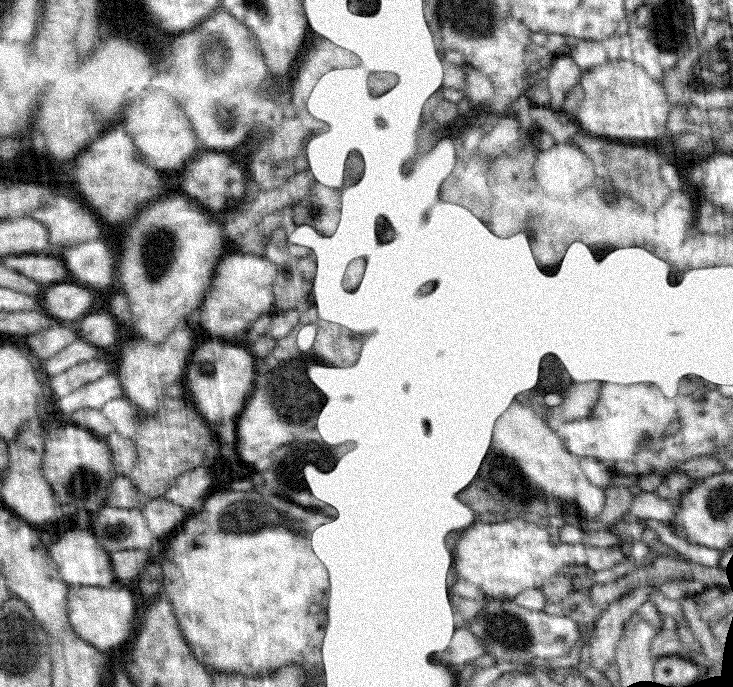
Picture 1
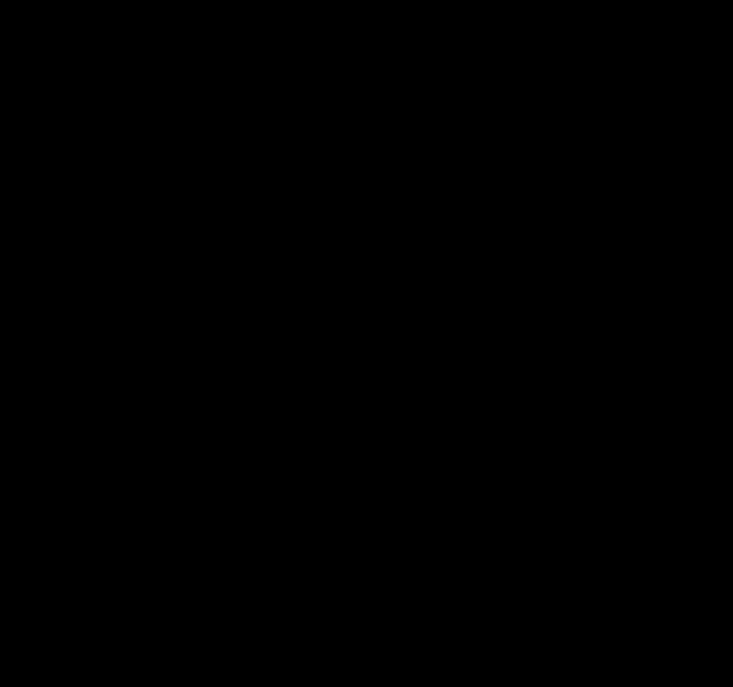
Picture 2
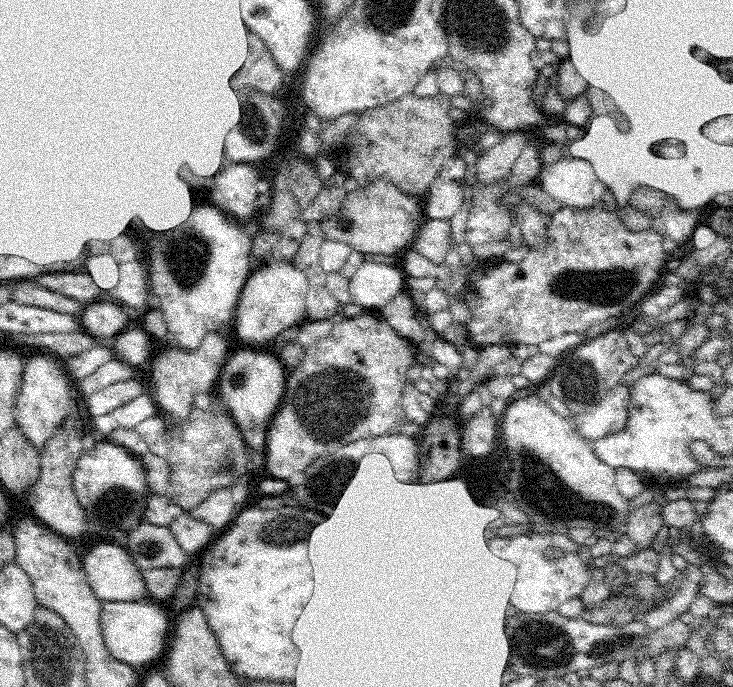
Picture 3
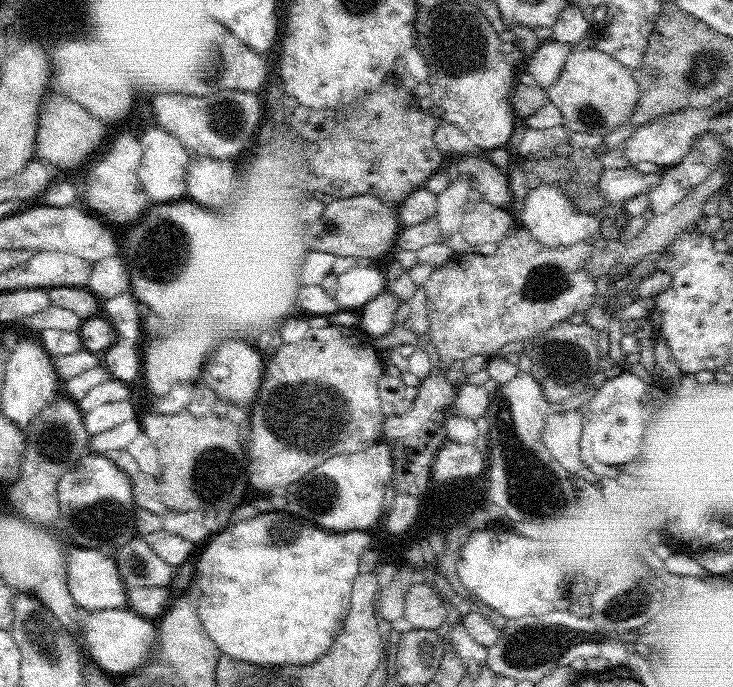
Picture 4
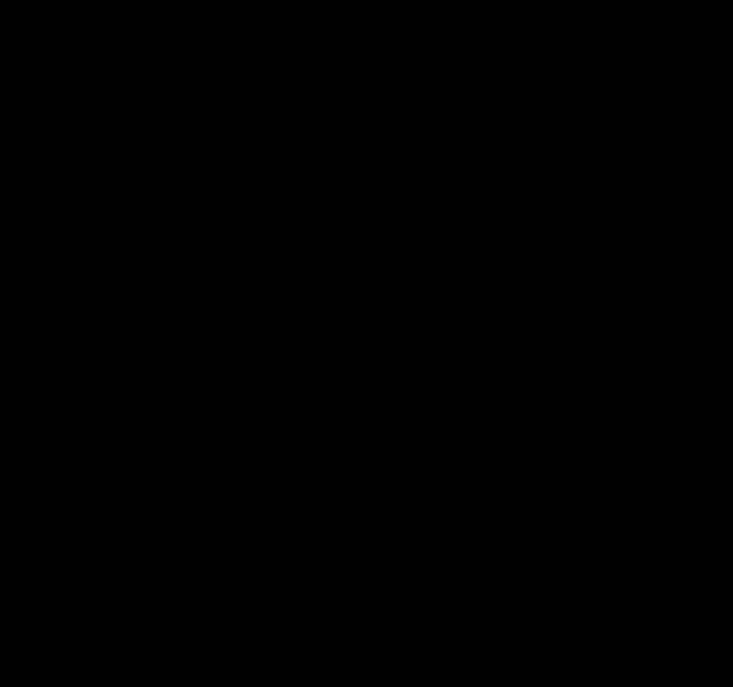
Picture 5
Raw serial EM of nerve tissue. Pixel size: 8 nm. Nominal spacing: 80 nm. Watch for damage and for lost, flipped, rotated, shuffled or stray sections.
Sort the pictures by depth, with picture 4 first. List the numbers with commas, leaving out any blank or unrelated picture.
4, 3, 1

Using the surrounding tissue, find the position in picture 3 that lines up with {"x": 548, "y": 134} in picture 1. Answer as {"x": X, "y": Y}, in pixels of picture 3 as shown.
{"x": 558, "y": 139}

